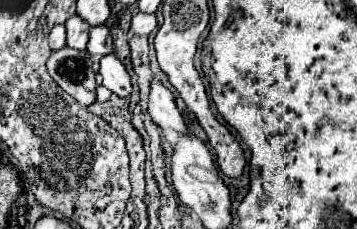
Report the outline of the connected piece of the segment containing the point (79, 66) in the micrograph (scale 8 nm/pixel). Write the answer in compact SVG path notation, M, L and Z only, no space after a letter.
M72 47L54 51L48 59L48 73L80 105L88 107L96 101L96 77L86 51Z

